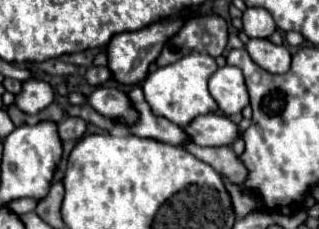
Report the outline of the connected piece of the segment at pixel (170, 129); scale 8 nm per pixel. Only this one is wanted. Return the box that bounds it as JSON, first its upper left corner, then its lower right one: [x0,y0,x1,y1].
[129,87,191,147]

